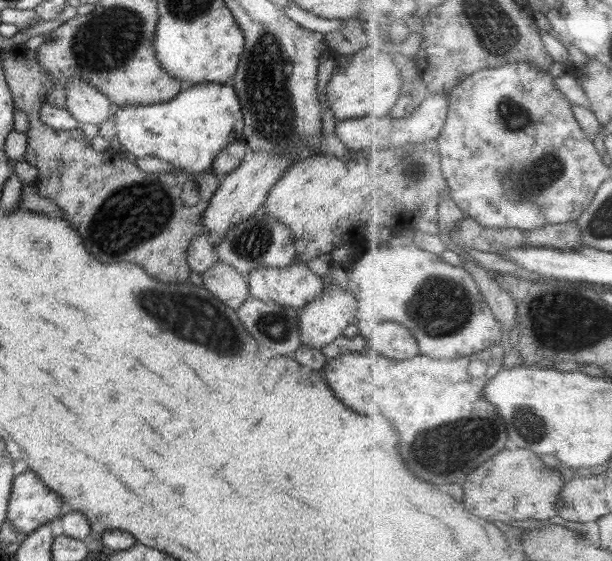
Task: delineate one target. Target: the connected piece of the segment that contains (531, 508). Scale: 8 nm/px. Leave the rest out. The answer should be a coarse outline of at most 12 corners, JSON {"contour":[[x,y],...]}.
{"contour":[[513,445],[464,481],[474,514],[504,523],[559,514],[567,482]]}

